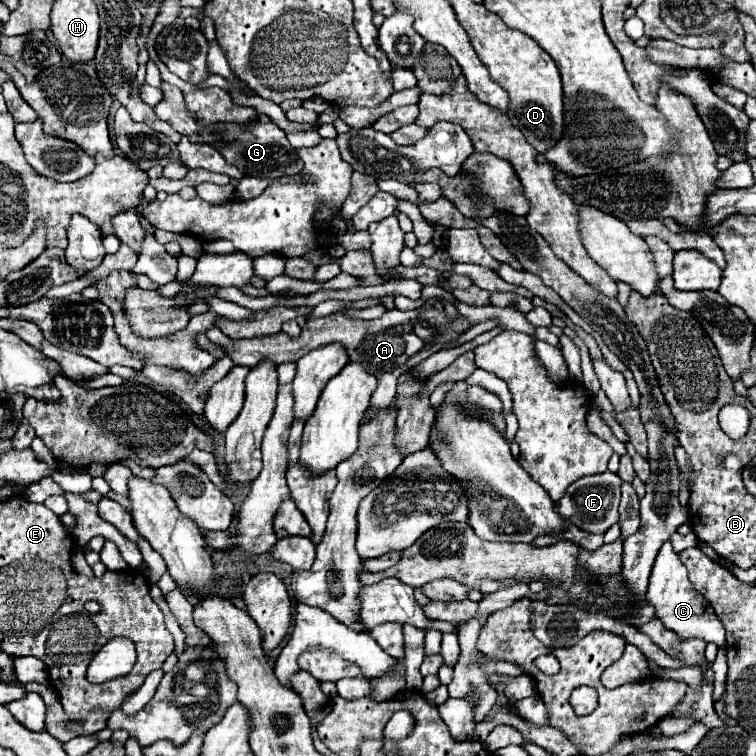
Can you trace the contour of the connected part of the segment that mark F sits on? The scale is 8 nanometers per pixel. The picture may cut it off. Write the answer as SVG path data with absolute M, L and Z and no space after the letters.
M612 472L584 476L568 486L564 498L558 504L558 512L566 520L570 520L574 526L578 526L580 530L586 530L590 534L604 534L610 526L614 526L618 522L620 486L622 486L622 480L618 478L618 474L612 474Z

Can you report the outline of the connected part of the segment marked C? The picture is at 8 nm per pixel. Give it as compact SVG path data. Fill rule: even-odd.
M666 540L666 544L660 548L656 556L646 598L648 598L648 604L654 606L654 618L658 618L668 630L676 632L680 638L684 640L702 638L704 642L714 642L720 648L726 646L722 622L718 620L714 610L710 610L710 604L706 602L706 598L702 598L702 594L694 590L692 582L688 580L686 568L682 566L678 554L672 550L670 540Z

